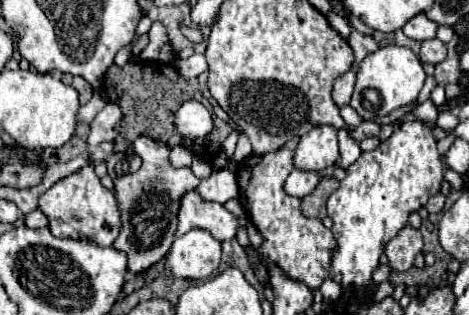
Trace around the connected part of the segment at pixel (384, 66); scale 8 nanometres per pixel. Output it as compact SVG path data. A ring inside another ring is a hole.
M383 46L377 52L369 54L359 68L355 92L351 98L351 106L363 120L373 120L377 116L387 116L393 110L417 102L417 96L425 84L425 70L421 60L409 50L401 46Z

